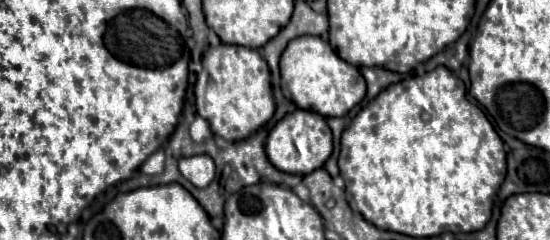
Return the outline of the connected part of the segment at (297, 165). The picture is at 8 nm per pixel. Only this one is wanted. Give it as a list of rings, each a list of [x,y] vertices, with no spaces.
[[[300,108],[286,114],[268,134],[266,154],[278,170],[288,172],[288,174],[306,176],[306,174],[322,168],[324,162],[332,154],[332,132],[326,124],[326,118],[312,110],[300,110]]]

